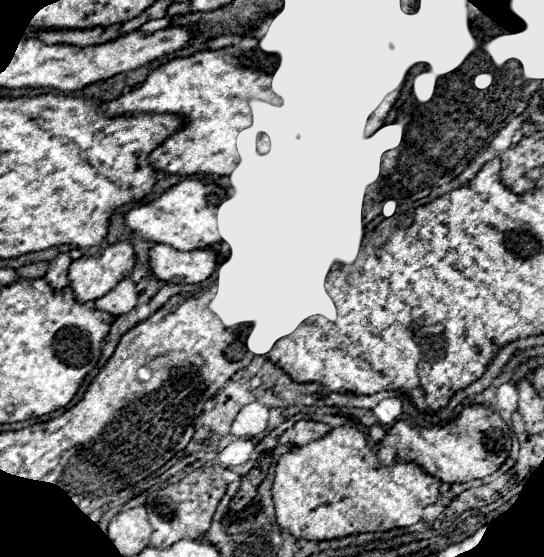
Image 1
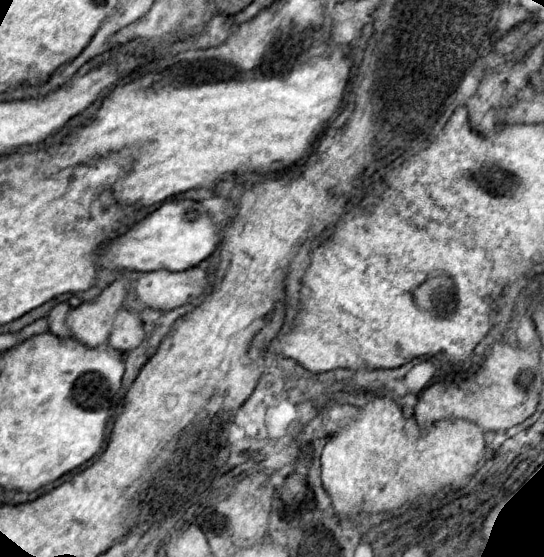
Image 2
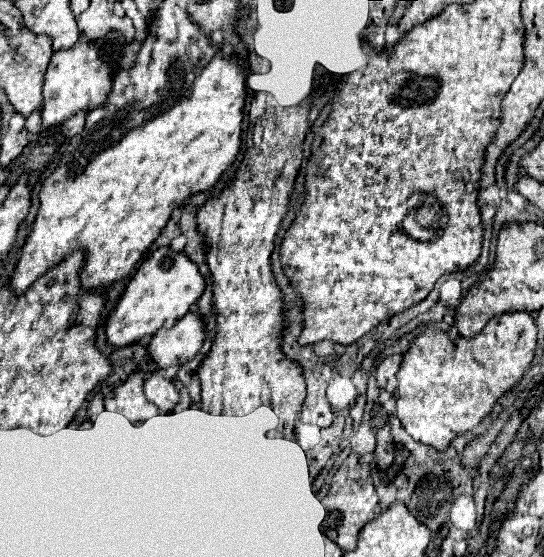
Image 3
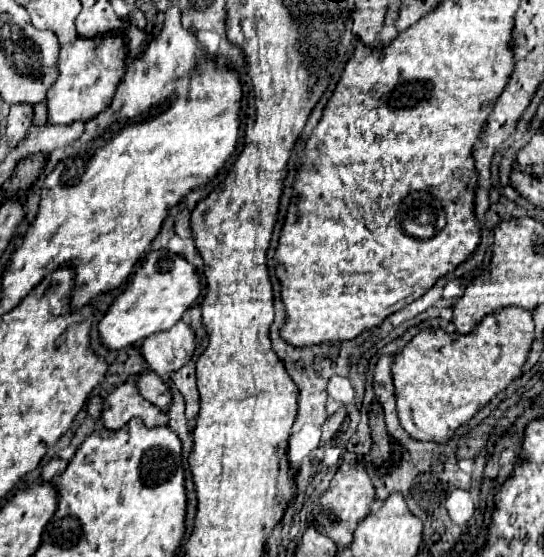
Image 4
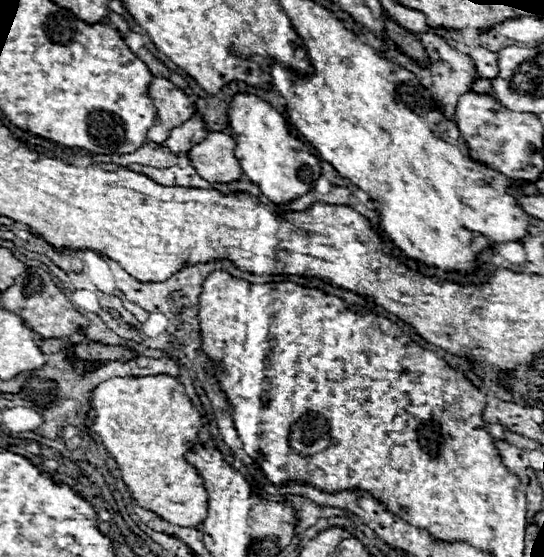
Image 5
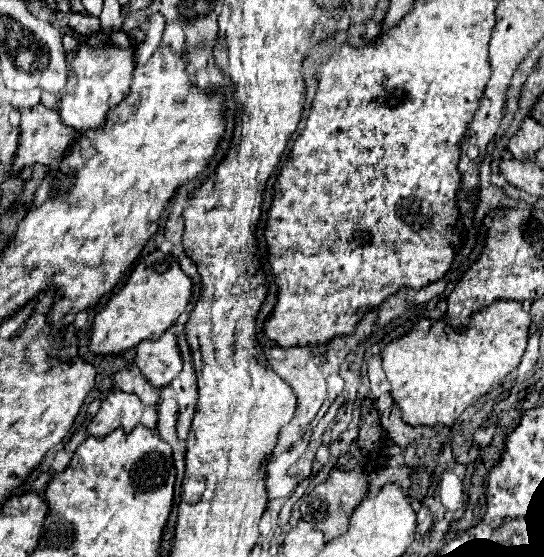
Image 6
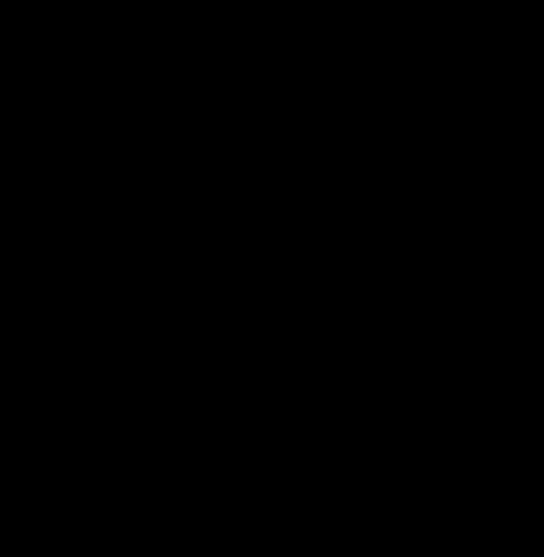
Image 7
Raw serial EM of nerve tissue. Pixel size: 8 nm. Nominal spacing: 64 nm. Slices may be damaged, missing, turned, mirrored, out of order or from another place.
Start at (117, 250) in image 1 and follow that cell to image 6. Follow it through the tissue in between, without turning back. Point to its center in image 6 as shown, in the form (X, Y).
(121, 410)

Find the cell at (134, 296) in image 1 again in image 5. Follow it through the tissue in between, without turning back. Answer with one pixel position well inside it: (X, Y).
(190, 133)

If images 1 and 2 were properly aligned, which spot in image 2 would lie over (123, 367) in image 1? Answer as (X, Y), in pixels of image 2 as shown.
(149, 400)

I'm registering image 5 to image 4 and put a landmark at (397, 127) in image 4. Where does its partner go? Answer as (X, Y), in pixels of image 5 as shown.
(399, 428)

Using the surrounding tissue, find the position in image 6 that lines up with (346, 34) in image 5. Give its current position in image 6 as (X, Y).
(18, 249)

